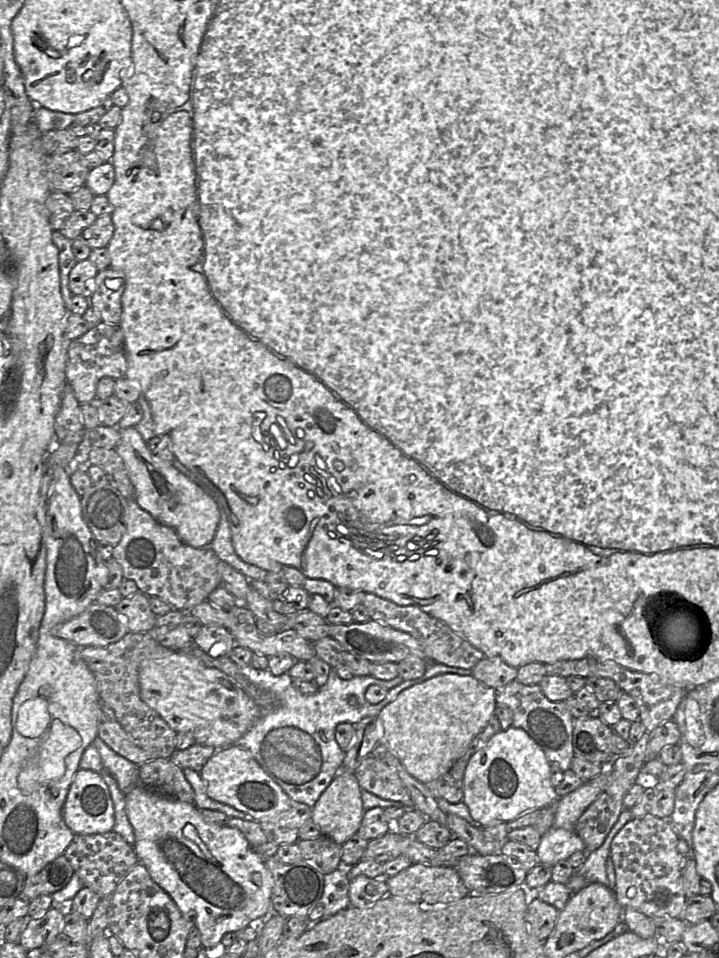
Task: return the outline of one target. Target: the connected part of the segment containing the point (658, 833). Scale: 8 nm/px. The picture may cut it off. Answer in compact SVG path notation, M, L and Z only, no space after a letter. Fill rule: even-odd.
M653 816L633 818L619 830L612 840L610 857L616 874L613 891L624 909L634 909L649 918L680 918L686 902L683 870L688 858L677 851L677 841L669 820Z

